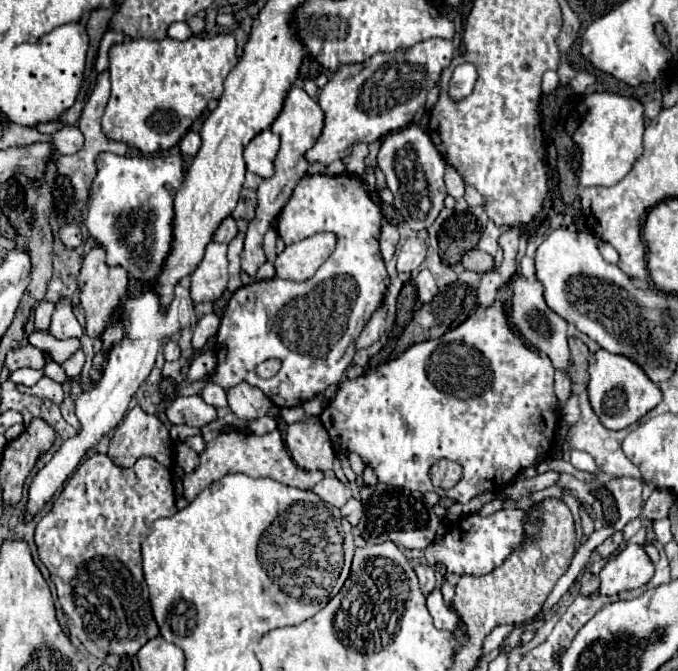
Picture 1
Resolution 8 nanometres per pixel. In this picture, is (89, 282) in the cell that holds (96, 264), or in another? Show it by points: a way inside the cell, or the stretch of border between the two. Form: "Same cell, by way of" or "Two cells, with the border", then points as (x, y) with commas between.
Same cell, by way of (89, 271)

